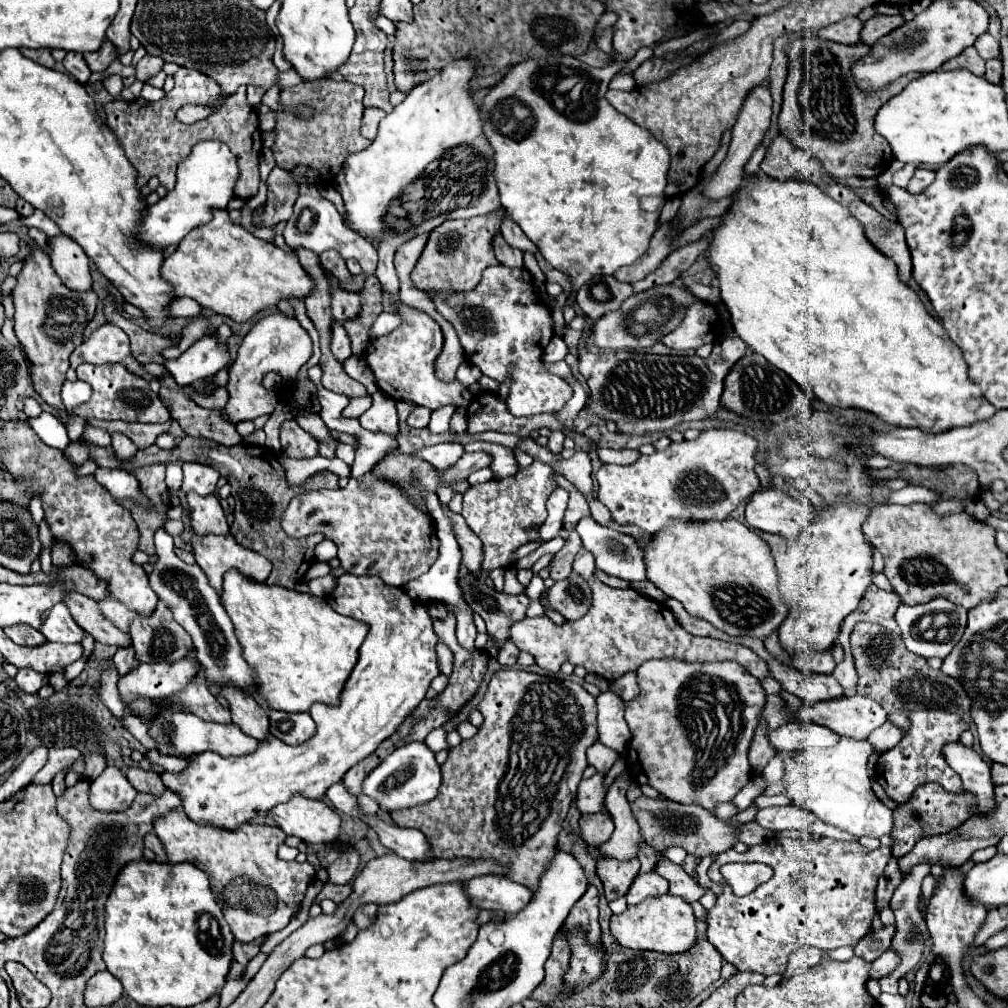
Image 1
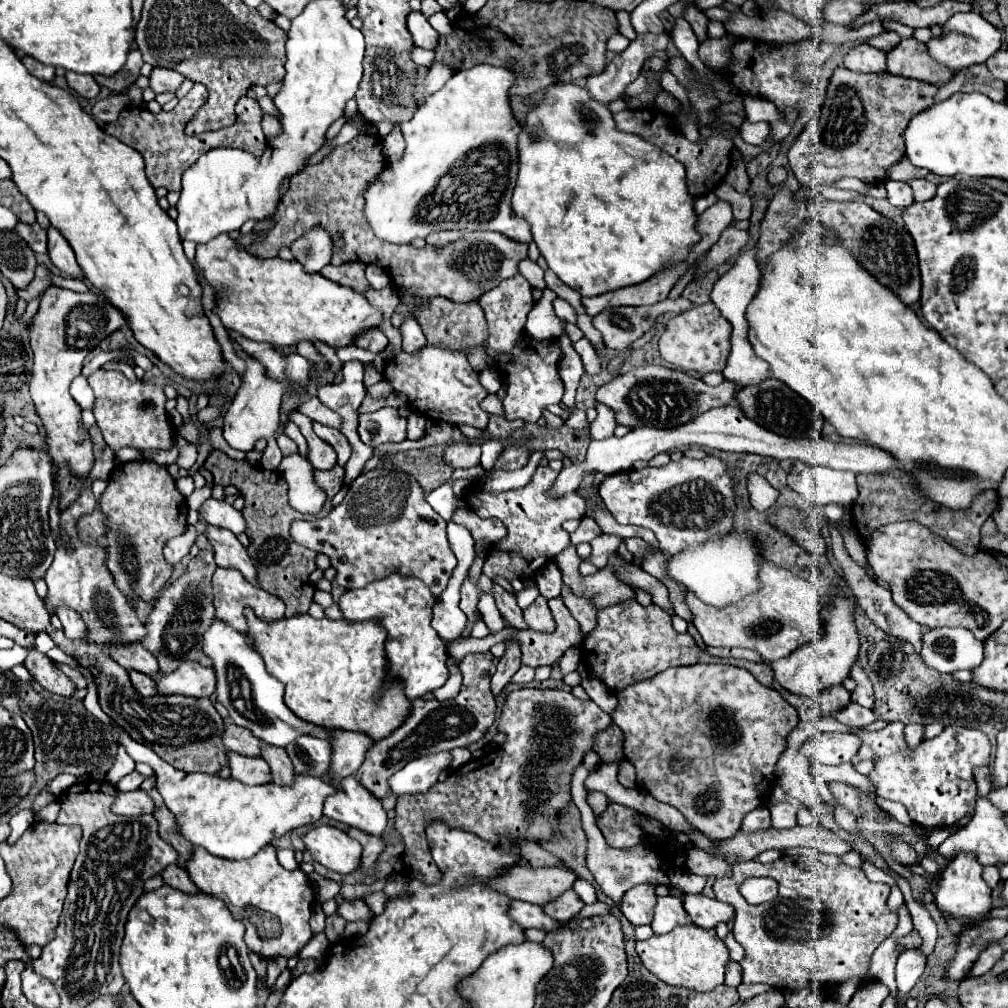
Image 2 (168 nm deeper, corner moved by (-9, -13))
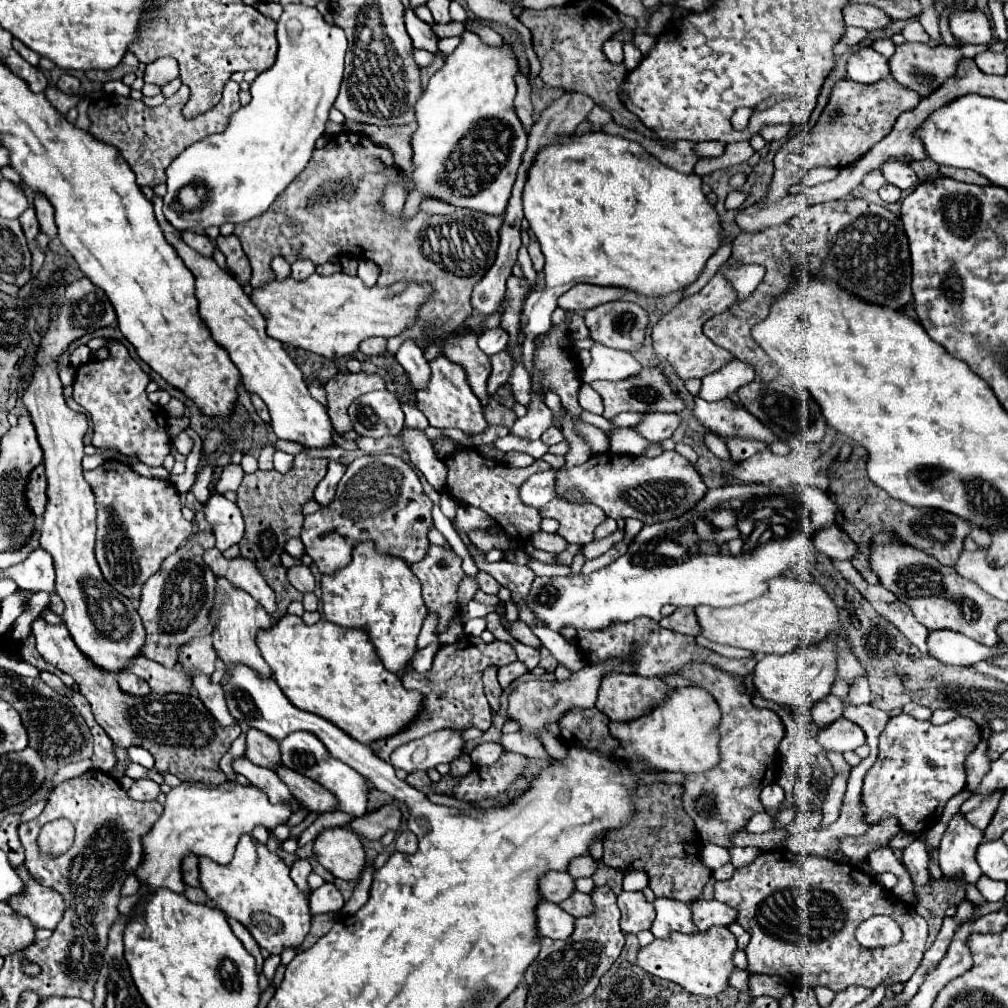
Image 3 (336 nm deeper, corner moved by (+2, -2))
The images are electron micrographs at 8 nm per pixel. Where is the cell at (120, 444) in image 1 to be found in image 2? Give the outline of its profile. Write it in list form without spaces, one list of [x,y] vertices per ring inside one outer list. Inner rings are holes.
[[[132,460],[126,464],[118,464],[108,480],[108,490],[106,490],[106,496],[100,500],[100,508],[108,516],[110,532],[108,532],[106,566],[114,574],[116,586],[130,598],[138,598],[144,602],[152,600],[162,588],[162,584],[172,576],[172,566],[164,560],[162,548],[170,538],[180,536],[186,530],[188,506],[186,506],[184,496],[176,490],[174,478],[168,474],[164,466],[154,464],[150,460]]]

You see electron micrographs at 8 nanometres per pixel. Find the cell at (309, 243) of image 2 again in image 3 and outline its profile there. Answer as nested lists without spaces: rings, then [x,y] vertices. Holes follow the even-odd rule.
[[[295,261],[291,265],[291,277],[295,281],[305,281],[307,277],[311,277],[315,273],[315,265],[311,265],[311,261]]]

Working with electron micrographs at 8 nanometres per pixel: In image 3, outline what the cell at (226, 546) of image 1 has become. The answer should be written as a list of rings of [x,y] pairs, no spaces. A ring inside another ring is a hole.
[[[223,577],[217,579],[217,595],[215,595],[215,609],[211,611],[211,621],[215,625],[213,645],[217,649],[219,659],[225,663],[227,669],[231,665],[241,663],[241,665],[247,665],[249,669],[253,669],[259,677],[273,679],[269,665],[263,661],[263,657],[259,657],[259,649],[255,645],[257,631],[269,629],[273,625],[273,621],[271,621],[271,617],[267,617],[267,613],[263,613],[261,605],[253,597],[247,597],[247,593],[243,593],[241,589],[231,589],[231,585],[227,585],[227,581],[223,581]]]

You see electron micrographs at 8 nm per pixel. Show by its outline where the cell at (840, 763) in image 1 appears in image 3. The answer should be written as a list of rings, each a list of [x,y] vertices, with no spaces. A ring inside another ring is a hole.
[[[915,839],[909,847],[903,849],[903,865],[907,867],[911,881],[915,885],[925,885],[931,875],[929,875],[929,849],[921,839]]]

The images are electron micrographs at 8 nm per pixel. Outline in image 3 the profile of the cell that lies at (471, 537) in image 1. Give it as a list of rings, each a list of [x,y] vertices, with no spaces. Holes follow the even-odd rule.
[[[523,621],[511,623],[509,631],[511,631],[511,635],[513,635],[517,641],[521,641],[523,645],[529,645],[529,647],[533,647],[533,649],[541,649],[541,647],[543,647],[541,641],[535,637],[535,633],[529,629],[529,625],[523,623]]]

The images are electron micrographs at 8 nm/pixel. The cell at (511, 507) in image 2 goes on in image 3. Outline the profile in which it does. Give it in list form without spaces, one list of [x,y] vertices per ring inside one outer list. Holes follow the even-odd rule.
[[[473,447],[457,449],[455,453],[447,455],[443,459],[443,463],[447,467],[447,491],[455,501],[483,509],[487,515],[491,515],[501,525],[503,531],[507,531],[517,541],[527,541],[533,533],[539,531],[539,523],[541,523],[539,511],[527,507],[519,501],[519,487],[529,479],[529,475],[551,469],[549,463],[539,459],[531,467],[515,469],[501,461],[491,461],[491,459],[483,457]]]

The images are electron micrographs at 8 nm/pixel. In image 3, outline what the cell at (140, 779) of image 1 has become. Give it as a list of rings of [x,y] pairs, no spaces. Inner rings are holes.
[[[185,857],[185,861],[183,861],[183,881],[189,887],[201,887],[199,885],[199,859],[197,857]]]

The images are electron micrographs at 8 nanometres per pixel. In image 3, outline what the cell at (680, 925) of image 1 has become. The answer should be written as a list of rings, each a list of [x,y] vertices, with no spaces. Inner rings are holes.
[[[727,927],[709,929],[707,933],[695,933],[695,937],[683,937],[683,933],[675,933],[671,941],[655,939],[651,945],[643,947],[639,951],[639,967],[659,979],[667,979],[681,985],[685,991],[693,995],[715,997],[729,987],[729,977],[735,969],[735,943],[735,935]]]

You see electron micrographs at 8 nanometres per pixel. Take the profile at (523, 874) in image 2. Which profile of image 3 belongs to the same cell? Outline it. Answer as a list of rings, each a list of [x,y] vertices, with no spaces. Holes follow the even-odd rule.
[[[547,873],[541,877],[541,895],[547,899],[547,901],[553,901],[553,903],[561,903],[565,901],[567,897],[571,897],[575,893],[575,879],[569,875],[569,873]]]

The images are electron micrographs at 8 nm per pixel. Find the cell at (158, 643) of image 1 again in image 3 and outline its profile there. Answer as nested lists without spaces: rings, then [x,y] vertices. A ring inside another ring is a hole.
[[[199,531],[185,545],[177,549],[177,553],[169,555],[161,569],[145,583],[139,615],[145,627],[145,647],[143,655],[151,661],[161,663],[163,667],[175,667],[179,657],[179,647],[193,637],[211,635],[213,623],[209,613],[213,609],[215,599],[215,577],[203,565],[203,551],[215,547],[213,531]]]

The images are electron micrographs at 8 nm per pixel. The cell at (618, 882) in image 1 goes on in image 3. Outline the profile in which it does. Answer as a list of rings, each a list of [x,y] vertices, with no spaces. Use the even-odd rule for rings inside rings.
[[[623,891],[617,897],[617,905],[621,909],[621,929],[625,933],[637,935],[639,931],[651,929],[651,923],[655,919],[655,909],[651,903],[645,901],[643,893]]]

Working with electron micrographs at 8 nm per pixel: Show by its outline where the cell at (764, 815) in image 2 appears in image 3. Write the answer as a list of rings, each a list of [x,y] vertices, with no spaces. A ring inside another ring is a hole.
[[[755,813],[755,817],[751,817],[751,821],[747,823],[745,829],[749,833],[765,833],[765,831],[775,829],[773,823],[775,823],[775,819],[771,815],[767,815],[767,813]]]

